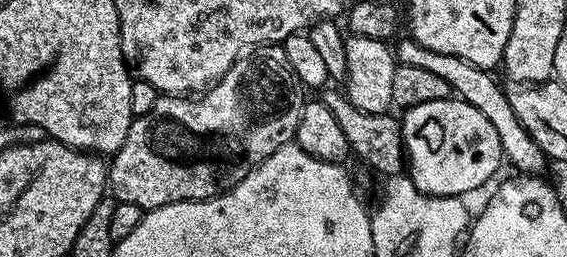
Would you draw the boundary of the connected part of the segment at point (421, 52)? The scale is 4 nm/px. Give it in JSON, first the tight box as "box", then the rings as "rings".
{"box":[396,36,548,176],"rings":[[[406,36],[399,46],[396,46],[397,65],[412,64],[412,68],[424,68],[444,80],[448,80],[451,91],[462,101],[472,104],[472,108],[478,109],[480,113],[496,128],[496,136],[500,136],[500,148],[502,157],[507,163],[515,166],[517,173],[522,176],[538,176],[548,166],[546,153],[528,136],[528,132],[520,120],[516,120],[516,114],[512,112],[512,106],[507,93],[501,90],[498,82],[491,71],[480,68],[468,60],[460,60],[460,56],[448,56],[440,52],[432,52],[424,48],[413,38]]]}

